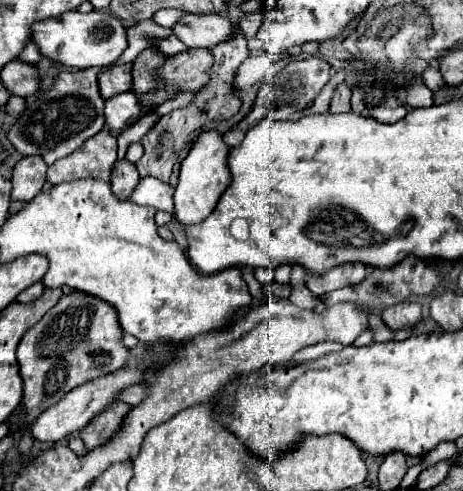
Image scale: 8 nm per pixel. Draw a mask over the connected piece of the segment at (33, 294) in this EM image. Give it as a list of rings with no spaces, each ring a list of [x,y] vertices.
[[[39,281],[22,291],[22,293],[20,293],[16,298],[16,301],[20,303],[34,302],[43,294],[44,290],[45,288],[43,284]]]

